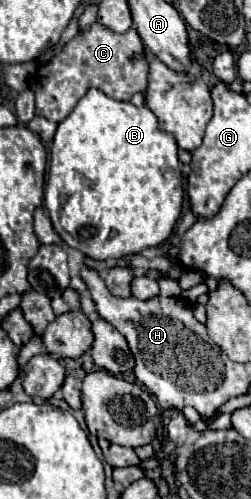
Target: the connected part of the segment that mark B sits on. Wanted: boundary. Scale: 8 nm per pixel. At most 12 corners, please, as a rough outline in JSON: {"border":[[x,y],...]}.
{"border":[[90,88],[44,206],[94,260],[162,244],[185,195],[150,108]]}

